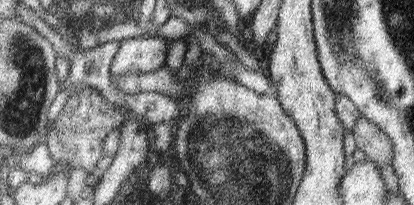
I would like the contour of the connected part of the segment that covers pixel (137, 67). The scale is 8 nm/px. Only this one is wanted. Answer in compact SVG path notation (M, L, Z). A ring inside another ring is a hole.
M148 34L123 40L111 65L111 78L129 73L152 73L166 67L169 46L166 38Z

